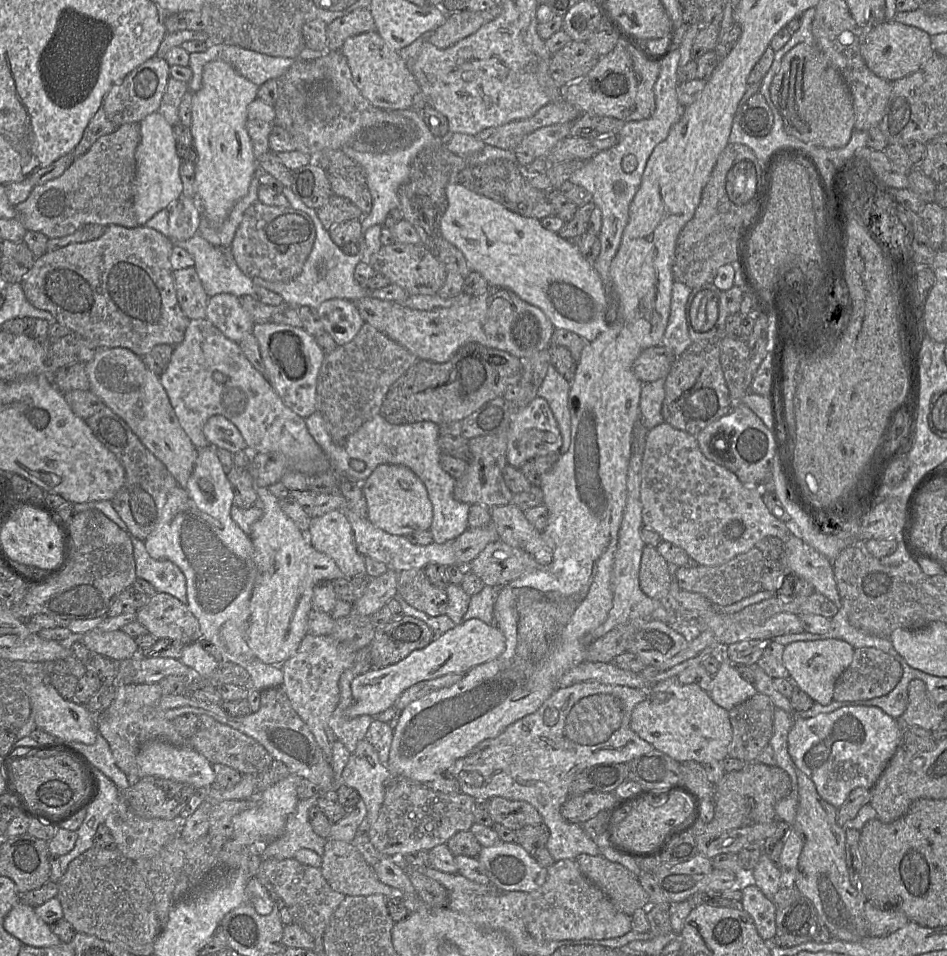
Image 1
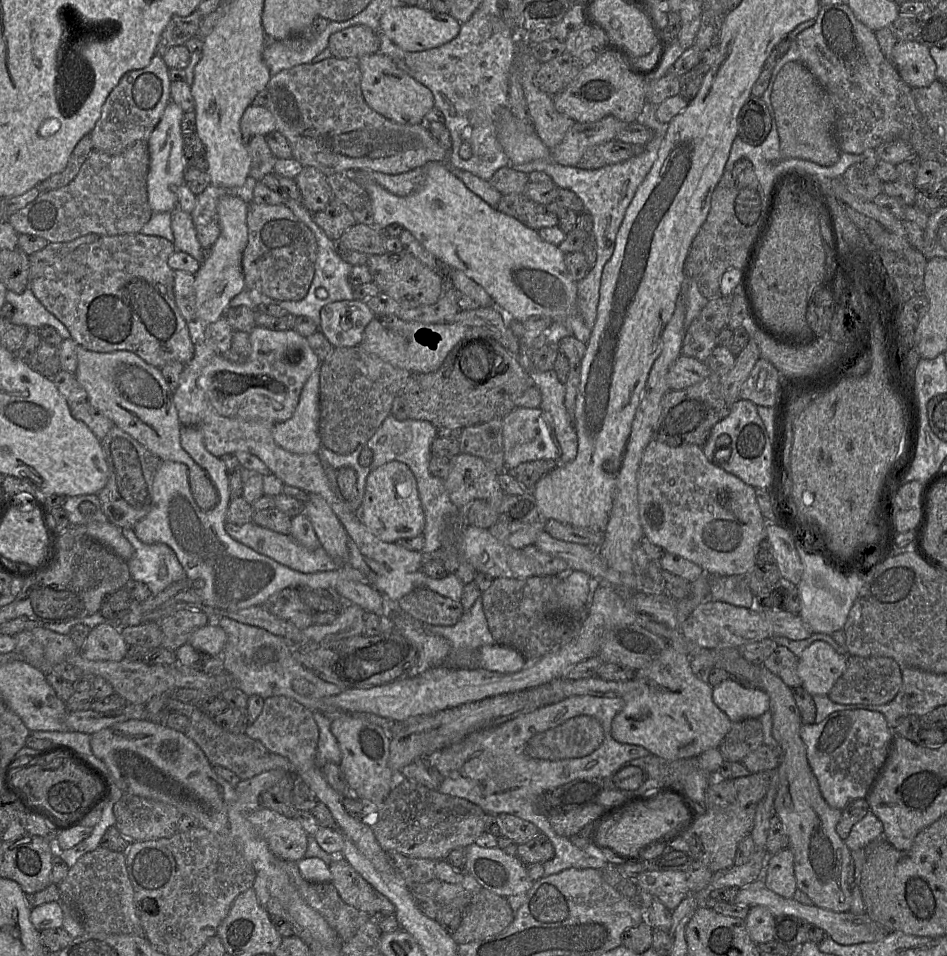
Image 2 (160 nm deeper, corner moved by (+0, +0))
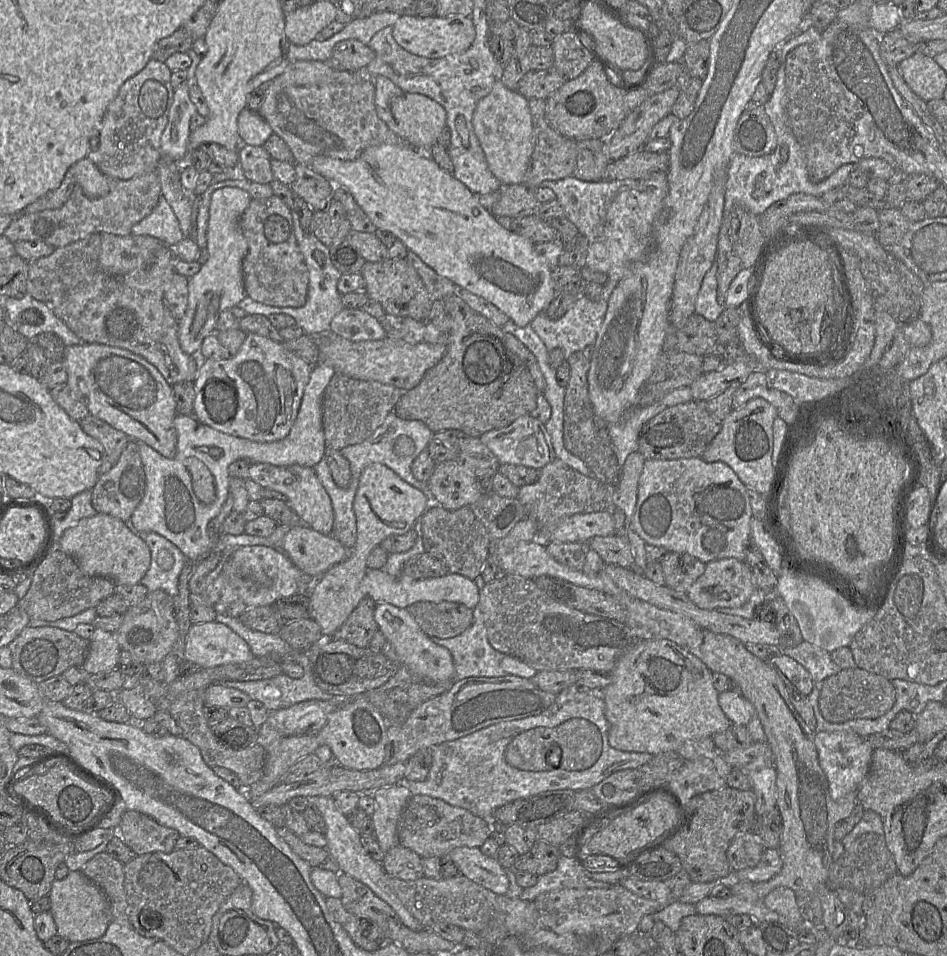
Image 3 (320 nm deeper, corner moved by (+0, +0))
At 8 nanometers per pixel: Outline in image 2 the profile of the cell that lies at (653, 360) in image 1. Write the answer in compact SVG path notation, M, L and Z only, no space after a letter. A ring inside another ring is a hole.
M681 354L669 368L667 384L671 390L682 390L711 375L712 371L706 363Z

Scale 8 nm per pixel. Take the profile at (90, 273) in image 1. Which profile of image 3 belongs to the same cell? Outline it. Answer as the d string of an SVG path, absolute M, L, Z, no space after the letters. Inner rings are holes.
M163 247L143 268L111 276L98 270L92 282L81 290L67 293L53 313L84 343L98 343L123 348L152 364L173 386L194 382L203 357L185 353L179 343L178 320L164 303L163 297L175 274L178 259L174 248Z

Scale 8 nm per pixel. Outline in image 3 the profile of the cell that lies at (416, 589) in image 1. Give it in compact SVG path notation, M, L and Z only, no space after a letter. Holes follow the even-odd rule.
M420 601L406 609L429 637L452 638L473 623L473 609L457 602Z

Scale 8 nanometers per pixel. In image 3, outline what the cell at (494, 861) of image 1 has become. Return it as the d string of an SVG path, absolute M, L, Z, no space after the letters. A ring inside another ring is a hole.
M461 846L447 855L458 867L460 874L486 889L504 895L509 889L506 869L496 858L482 853L479 847Z

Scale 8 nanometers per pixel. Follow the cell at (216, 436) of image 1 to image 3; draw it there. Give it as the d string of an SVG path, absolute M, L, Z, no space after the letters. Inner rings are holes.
M251 463L249 475L251 480L264 489L272 489L285 495L286 503L302 523L324 535L332 534L334 525L332 502L314 468L300 465L275 466L266 463Z

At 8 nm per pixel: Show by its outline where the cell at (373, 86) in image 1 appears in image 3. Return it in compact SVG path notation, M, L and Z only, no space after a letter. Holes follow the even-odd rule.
M384 76L373 78L375 107L380 119L410 146L428 153L438 143L442 131L447 127L447 113L442 105L422 94L408 93Z

